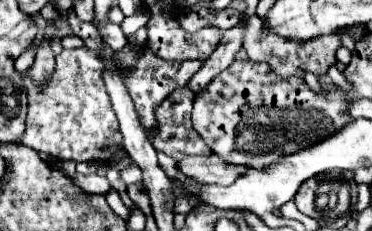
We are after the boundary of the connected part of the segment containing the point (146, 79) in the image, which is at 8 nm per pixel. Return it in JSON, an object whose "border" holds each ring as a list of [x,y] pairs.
{"border":[[[144,51],[144,55],[136,63],[136,71],[130,77],[126,77],[126,88],[138,115],[140,115],[140,121],[142,121],[144,129],[152,129],[154,123],[156,123],[154,121],[154,107],[160,105],[164,101],[164,97],[170,95],[174,89],[184,87],[190,81],[190,77],[196,73],[198,67],[200,67],[200,63],[196,63],[196,61],[172,63],[172,61],[162,61],[162,59],[154,57],[152,53]]]}

